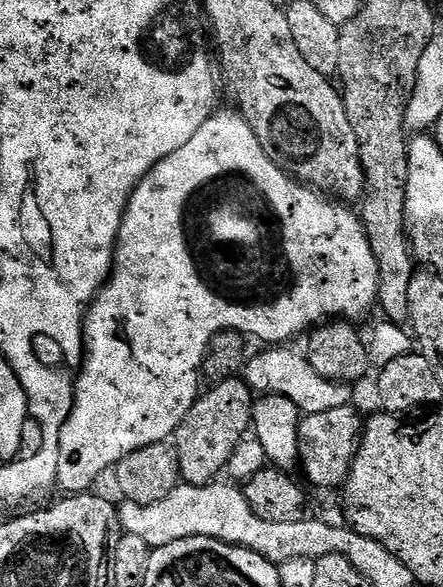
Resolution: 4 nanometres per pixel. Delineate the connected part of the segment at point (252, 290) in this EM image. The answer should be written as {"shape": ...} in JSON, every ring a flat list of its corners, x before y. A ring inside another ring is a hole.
{"shape":[[215,110,200,129,196,129,196,137,188,141,180,149,173,151,156,164,143,179,126,202,126,212,122,214,122,224,118,230,118,240,114,249,112,270,102,290,94,296,84,318,84,352,86,360,82,363,82,372,74,379,74,403,70,407,66,420,56,440,60,461,56,464,57,486,63,487,66,493,86,493,102,474,118,466,118,462,128,453,136,453,136,449,144,449,148,445,167,442,184,421,186,414,192,409,195,399,200,394,200,372,202,359,206,356,206,346,222,331,245,332,246,319,262,319,262,327,252,327,247,336,264,341,266,345,282,345,285,339,293,335,301,336,319,326,331,317,342,316,347,320,362,316,377,302,379,285,379,267,372,253,366,231,361,218,354,214,345,204,327,197,312,187,291,179,260,149,256,135,244,121,237,110]]}

